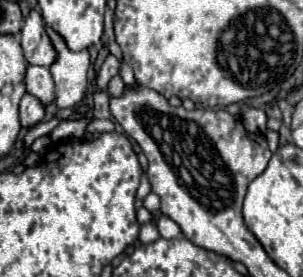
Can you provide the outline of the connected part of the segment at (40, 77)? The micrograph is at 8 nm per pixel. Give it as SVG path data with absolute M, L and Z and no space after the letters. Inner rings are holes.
M28 65L26 71L26 91L36 95L44 105L54 101L54 83L48 67Z

